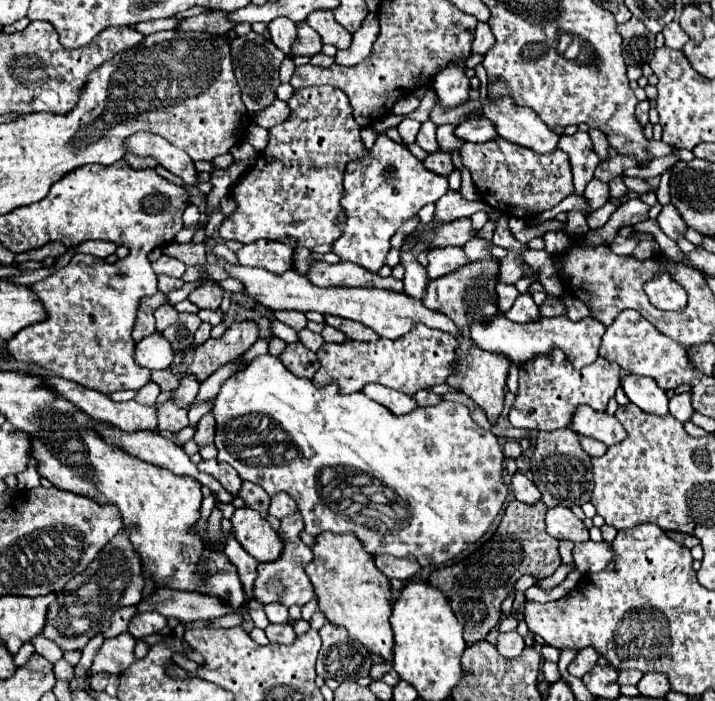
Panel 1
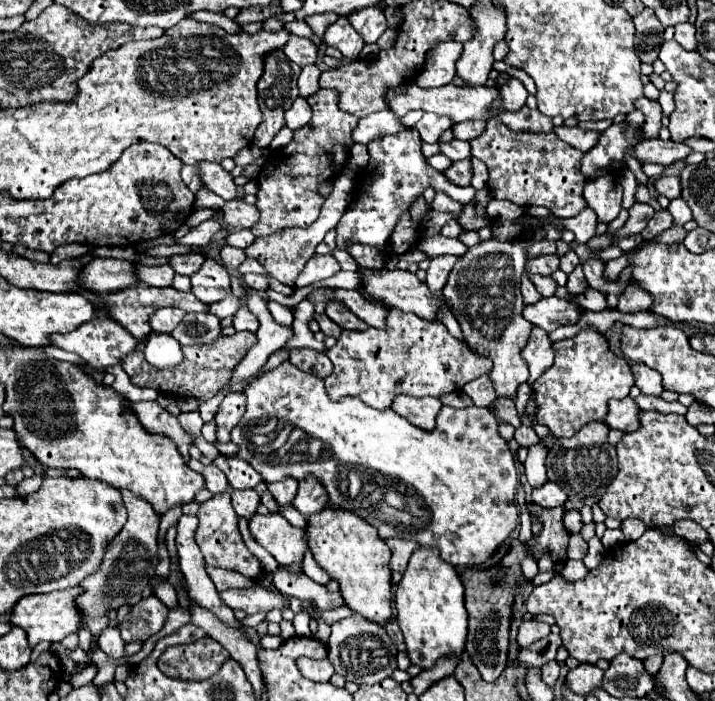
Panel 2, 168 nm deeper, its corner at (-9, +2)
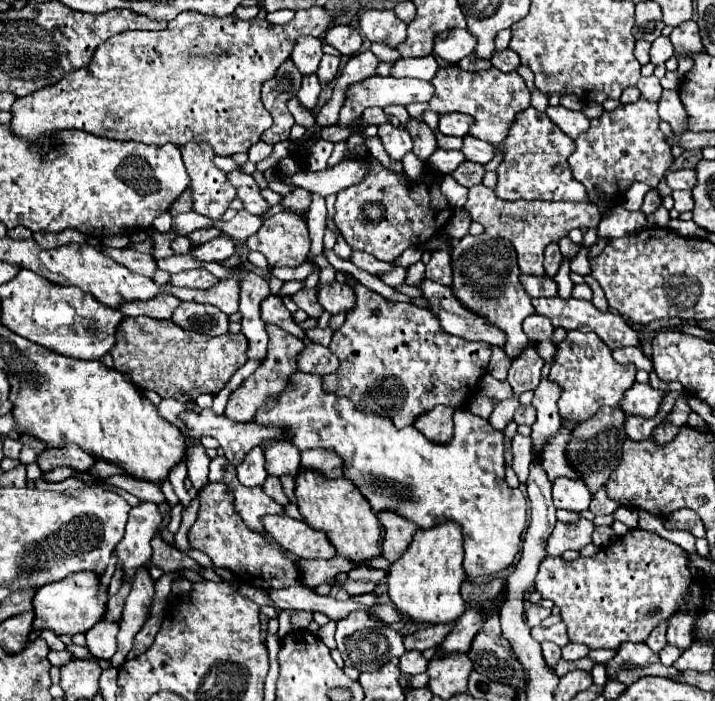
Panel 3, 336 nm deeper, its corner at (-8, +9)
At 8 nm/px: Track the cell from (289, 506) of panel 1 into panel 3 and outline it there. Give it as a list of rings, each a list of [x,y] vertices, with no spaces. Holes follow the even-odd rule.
[[[274,442],[264,448],[266,456],[266,470],[272,476],[296,476],[298,466],[300,466],[300,452],[294,448],[294,444],[286,442]]]

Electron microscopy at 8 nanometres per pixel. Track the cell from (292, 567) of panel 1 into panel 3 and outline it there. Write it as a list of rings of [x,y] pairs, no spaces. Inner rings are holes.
[[[310,448],[302,452],[302,468],[310,468],[320,472],[326,478],[340,478],[344,472],[344,464],[340,456],[324,448]]]

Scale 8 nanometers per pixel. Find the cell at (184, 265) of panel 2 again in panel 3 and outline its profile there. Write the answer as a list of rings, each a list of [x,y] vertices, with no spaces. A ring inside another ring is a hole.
[[[218,236],[218,238],[194,248],[192,256],[200,258],[200,260],[208,260],[208,262],[220,262],[220,260],[232,256],[234,252],[236,252],[234,240],[228,236]]]

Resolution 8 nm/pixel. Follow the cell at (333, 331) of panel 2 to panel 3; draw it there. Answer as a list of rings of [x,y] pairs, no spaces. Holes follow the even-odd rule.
[[[302,288],[298,290],[294,296],[290,296],[294,300],[294,304],[298,308],[302,308],[308,316],[312,318],[320,318],[320,314],[324,312],[324,308],[318,304],[316,300],[316,288]]]

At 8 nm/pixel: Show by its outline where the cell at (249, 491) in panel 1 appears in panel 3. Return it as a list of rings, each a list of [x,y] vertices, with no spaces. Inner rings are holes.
[[[268,476],[266,478],[266,482],[264,482],[264,492],[270,496],[270,498],[274,498],[278,504],[282,504],[282,506],[286,506],[290,500],[288,500],[288,496],[284,494],[284,490],[282,490],[282,484],[280,484],[280,480],[278,478],[274,478],[274,476]]]

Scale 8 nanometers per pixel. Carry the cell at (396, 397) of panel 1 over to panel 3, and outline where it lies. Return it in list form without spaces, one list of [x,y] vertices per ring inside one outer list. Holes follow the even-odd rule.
[[[436,406],[432,412],[418,416],[414,428],[418,428],[418,432],[422,432],[430,442],[448,444],[450,436],[454,436],[452,414],[454,410],[450,406]]]

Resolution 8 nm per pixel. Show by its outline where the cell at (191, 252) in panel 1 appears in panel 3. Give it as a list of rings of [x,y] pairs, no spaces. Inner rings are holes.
[[[184,270],[178,274],[170,276],[170,284],[176,284],[180,288],[212,288],[218,282],[218,278],[214,274],[210,274],[208,270]]]

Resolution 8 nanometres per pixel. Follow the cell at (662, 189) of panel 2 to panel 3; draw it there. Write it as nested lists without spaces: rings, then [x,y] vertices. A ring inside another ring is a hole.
[[[678,170],[670,172],[666,176],[666,182],[672,190],[692,190],[696,184],[696,172],[694,170]]]

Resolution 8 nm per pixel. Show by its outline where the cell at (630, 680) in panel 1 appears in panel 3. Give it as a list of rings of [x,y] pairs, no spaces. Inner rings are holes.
[[[658,624],[658,628],[654,628],[654,632],[648,636],[646,644],[648,644],[654,652],[660,652],[660,650],[666,646],[666,628],[668,628],[668,624]]]

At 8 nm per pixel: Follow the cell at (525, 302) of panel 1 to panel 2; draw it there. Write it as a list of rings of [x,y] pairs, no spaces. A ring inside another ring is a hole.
[[[547,297],[547,299],[541,299],[539,303],[525,305],[523,309],[523,317],[529,323],[545,329],[547,333],[555,331],[561,325],[577,323],[579,315],[581,315],[579,307],[565,303],[565,299],[559,299],[559,297]]]

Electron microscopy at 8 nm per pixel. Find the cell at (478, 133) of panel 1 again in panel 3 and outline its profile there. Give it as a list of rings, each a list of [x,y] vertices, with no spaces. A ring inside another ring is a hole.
[[[446,114],[446,116],[440,116],[438,130],[446,136],[466,136],[472,122],[474,120],[466,114]]]

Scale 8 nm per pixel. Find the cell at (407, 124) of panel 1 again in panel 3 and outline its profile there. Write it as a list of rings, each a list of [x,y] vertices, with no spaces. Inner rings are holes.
[[[450,64],[448,68],[438,68],[436,76],[430,80],[434,86],[434,98],[426,104],[408,104],[406,110],[412,118],[422,118],[424,110],[434,110],[438,114],[450,114],[450,112],[462,112],[474,118],[474,126],[469,134],[488,142],[488,144],[500,144],[512,122],[514,116],[530,106],[530,90],[526,88],[522,76],[518,72],[500,72],[498,68],[480,70],[480,72],[468,72],[462,70],[458,64]]]

